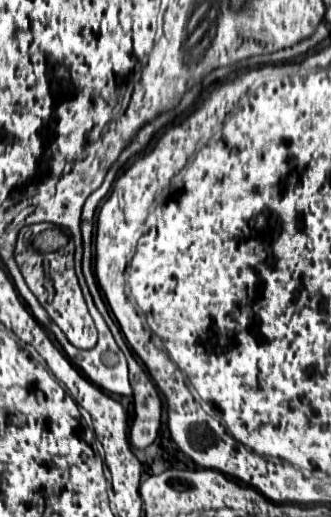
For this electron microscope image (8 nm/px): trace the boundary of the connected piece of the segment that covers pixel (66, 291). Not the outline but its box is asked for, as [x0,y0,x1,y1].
[46,240,96,349]

